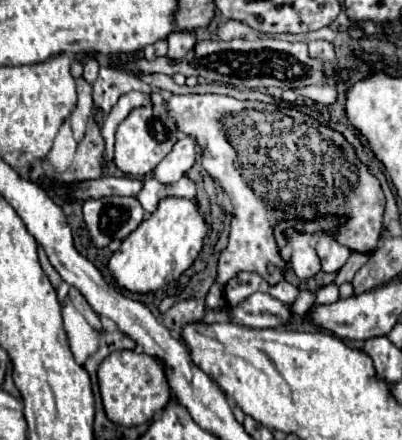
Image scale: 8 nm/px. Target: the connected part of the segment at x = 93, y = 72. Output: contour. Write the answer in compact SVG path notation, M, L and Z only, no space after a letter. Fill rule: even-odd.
M86 55L86 57L84 57L84 75L82 75L82 77L84 77L88 83L94 83L96 75L98 75L98 61L96 61L96 57Z

